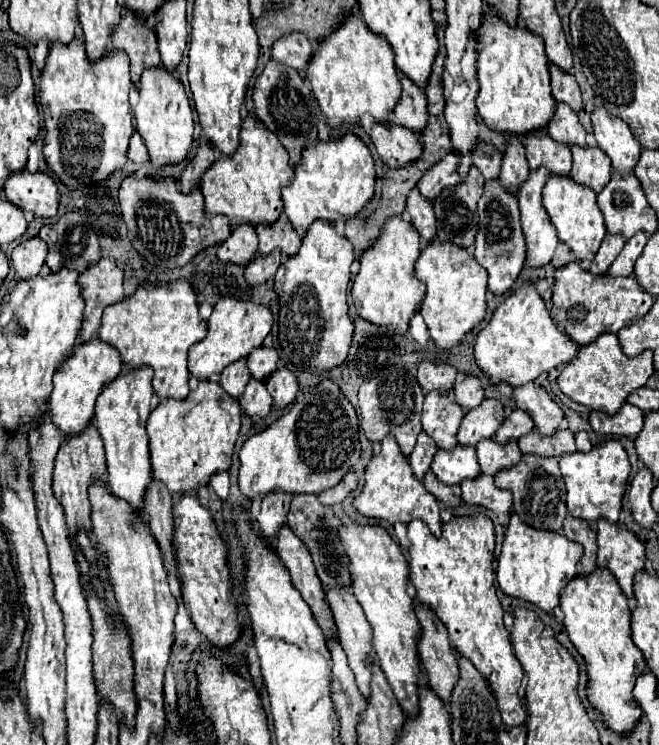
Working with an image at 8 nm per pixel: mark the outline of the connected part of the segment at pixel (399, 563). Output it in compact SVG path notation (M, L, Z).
M351 520L349 524L341 524L337 532L349 558L349 572L353 580L351 590L373 628L373 648L377 660L405 714L415 714L419 704L417 686L421 680L417 662L417 638L421 628L413 612L413 598L407 596L409 572L403 550L383 526L359 524Z

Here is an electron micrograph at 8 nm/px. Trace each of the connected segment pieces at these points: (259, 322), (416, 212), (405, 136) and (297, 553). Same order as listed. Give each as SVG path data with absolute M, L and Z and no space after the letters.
M221 298L213 306L213 314L207 324L209 324L207 336L189 348L189 372L197 376L199 380L207 380L215 374L221 374L221 370L227 364L249 356L253 348L261 346L265 336L271 332L273 314L269 306L265 304L255 304L249 300L241 300L241 298L239 300Z
M415 186L407 198L407 212L413 222L413 226L419 230L421 240L429 242L435 238L435 212L433 212L433 202L427 200L419 188Z
M373 122L371 140L377 148L377 154L389 168L405 166L417 160L423 152L419 136L415 136L415 132L407 132L407 128L399 128L395 122Z
M289 526L283 528L283 532L279 532L279 540L275 540L275 548L277 548L277 554L281 556L283 564L291 572L293 586L301 592L305 602L311 606L313 616L317 618L319 626L325 632L325 638L329 638L335 628L335 622L333 622L331 610L325 602L325 592L321 588L321 582L317 578L317 572L315 572L315 566L313 566L313 560L311 560L307 548L291 532Z

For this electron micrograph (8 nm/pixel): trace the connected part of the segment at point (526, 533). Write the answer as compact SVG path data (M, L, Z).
M515 512L509 514L509 524L505 528L505 540L503 548L497 560L497 580L507 596L523 598L545 612L551 612L559 604L559 592L561 588L579 574L577 564L583 554L583 548L575 544L573 540L567 540L559 532L547 532L531 528L529 524L523 524Z

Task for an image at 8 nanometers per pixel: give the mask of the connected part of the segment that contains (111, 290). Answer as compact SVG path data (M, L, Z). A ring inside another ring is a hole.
M101 258L99 264L91 264L91 268L79 276L79 284L85 300L81 342L87 342L97 336L101 328L103 308L125 298L123 270L113 258Z

